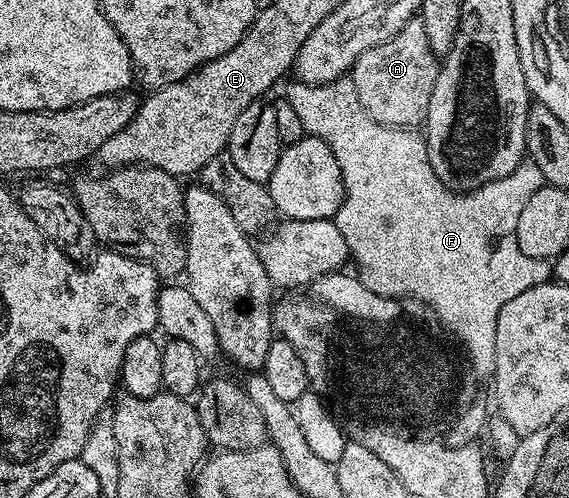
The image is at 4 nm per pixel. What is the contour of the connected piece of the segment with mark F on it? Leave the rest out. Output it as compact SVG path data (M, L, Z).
M342 78L331 81L329 84L293 82L293 85L286 92L283 92L283 96L284 99L291 102L291 107L295 110L295 114L299 114L306 133L311 136L318 136L331 150L331 154L335 154L335 162L339 162L339 170L343 174L343 182L345 183L345 201L339 206L335 221L339 228L339 233L343 234L343 239L349 247L352 263L357 263L358 270L356 269L356 271L359 273L363 286L367 286L367 290L375 290L375 294L383 294L394 298L414 296L415 299L422 300L442 320L438 321L452 333L456 343L460 347L461 344L465 347L463 355L469 359L465 385L486 385L492 379L493 371L495 370L495 322L499 318L499 310L503 310L503 306L507 306L507 302L511 302L511 298L523 294L523 290L529 290L531 286L546 283L551 276L549 260L529 258L526 254L521 253L516 242L516 227L519 214L522 213L523 206L530 201L531 194L534 194L545 184L543 174L539 174L539 166L535 166L533 160L526 158L522 160L519 166L515 166L515 170L511 170L511 174L507 174L507 178L492 180L487 182L482 188L476 188L473 192L458 194L452 192L447 186L443 186L443 182L439 182L435 170L431 170L429 151L424 139L418 133L416 136L416 131L407 128L391 128L387 124L380 124L379 121L369 118L359 102L352 79Z

